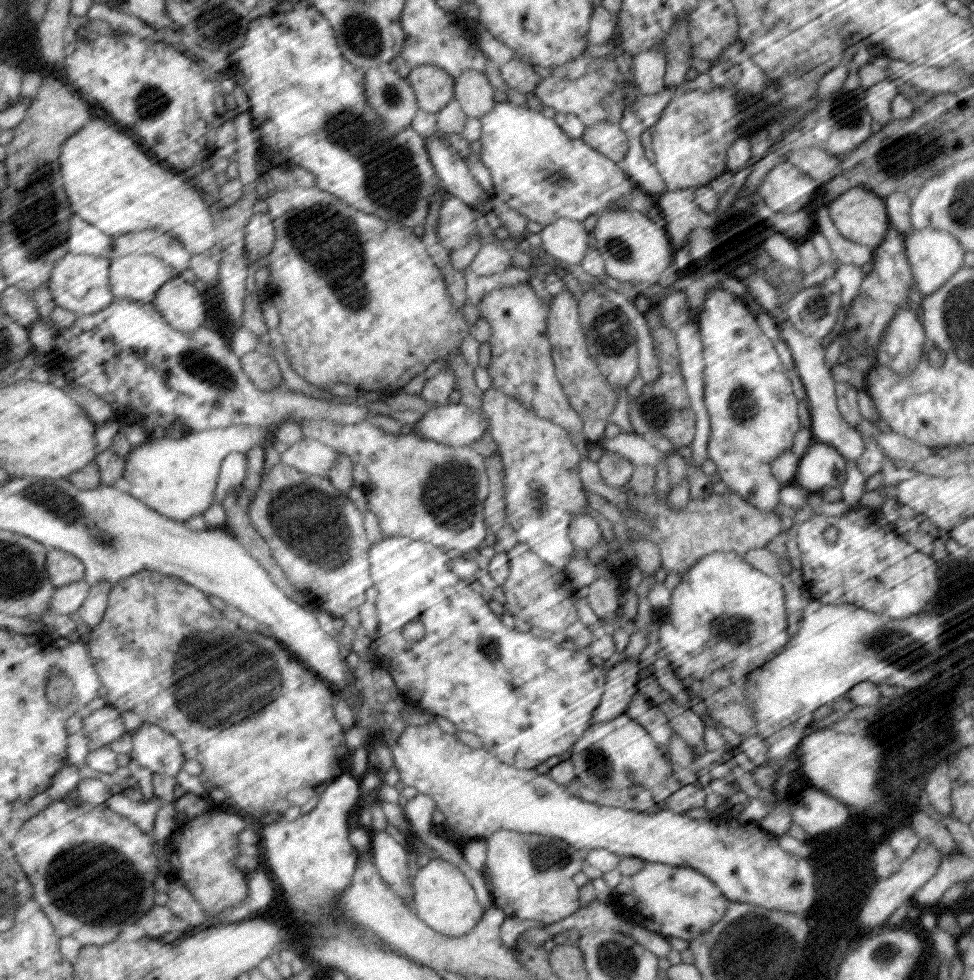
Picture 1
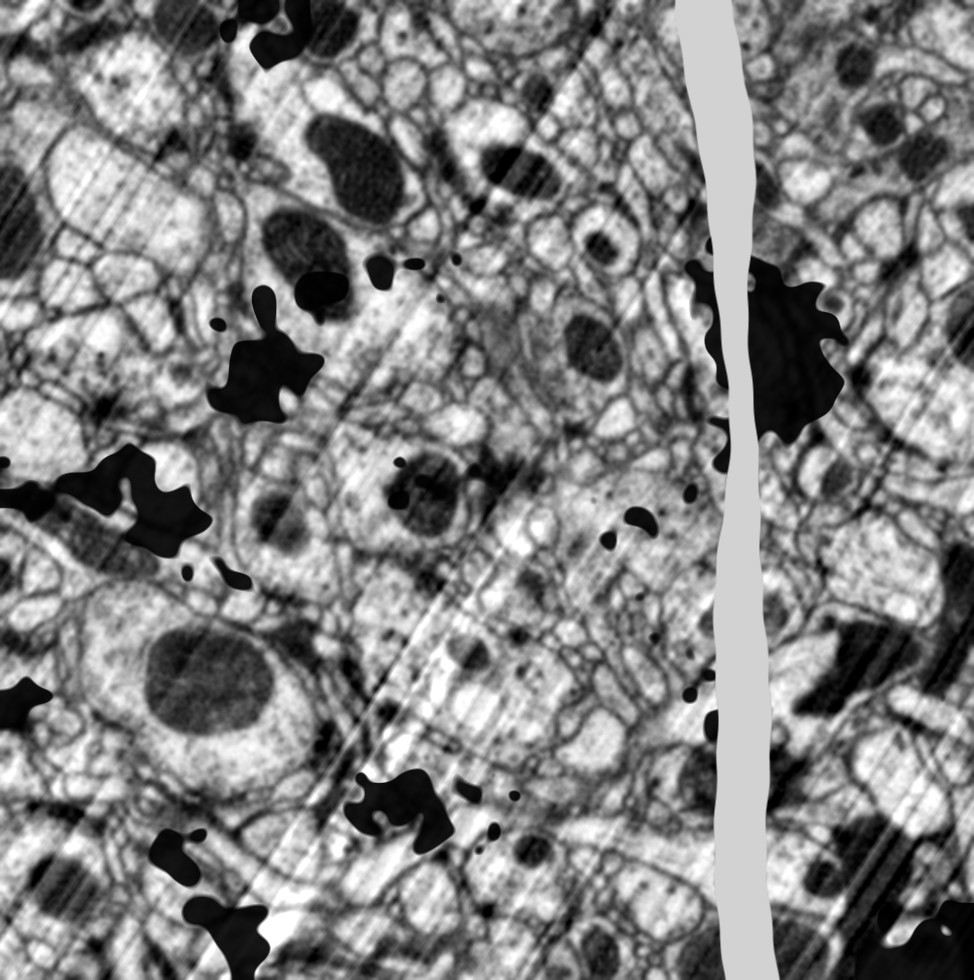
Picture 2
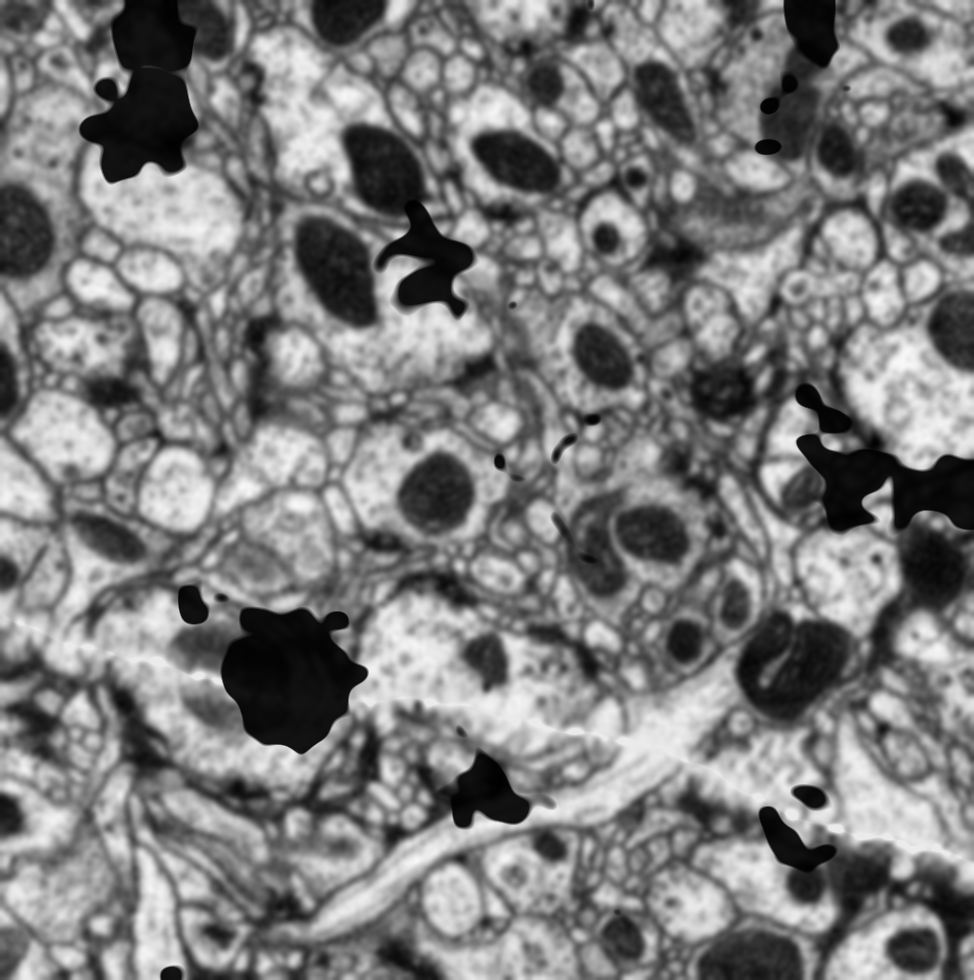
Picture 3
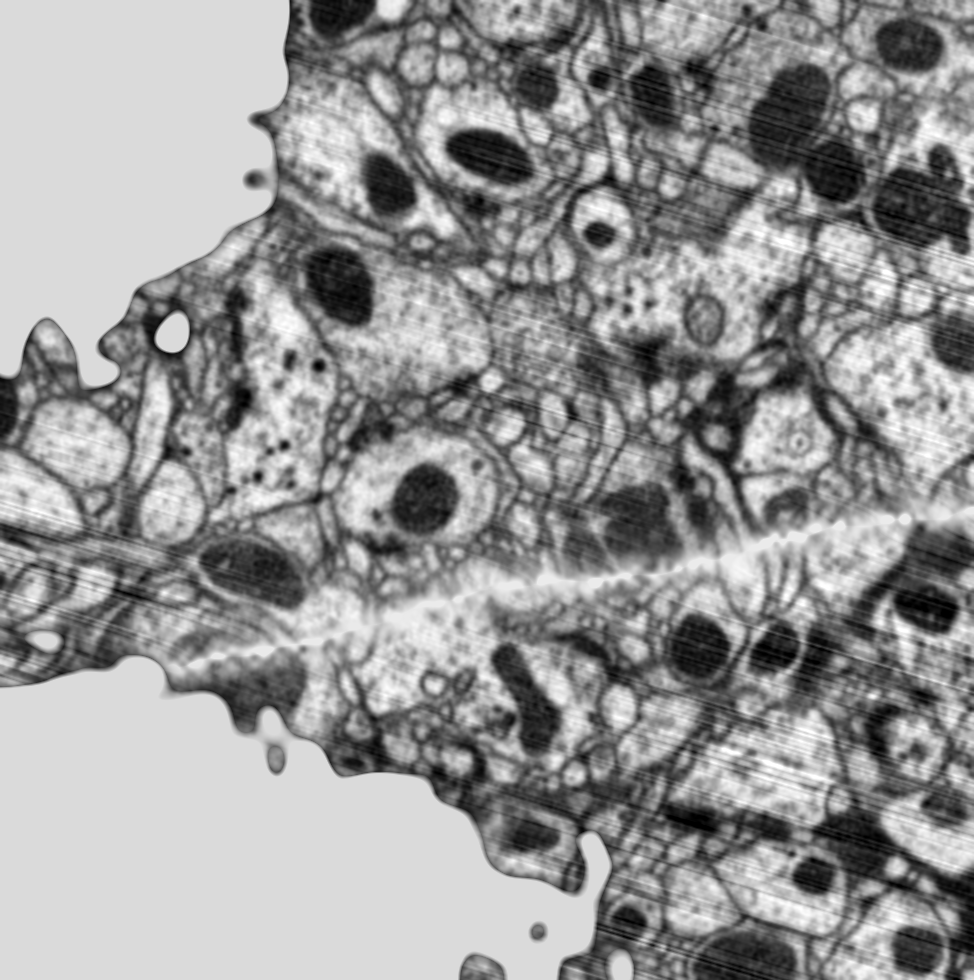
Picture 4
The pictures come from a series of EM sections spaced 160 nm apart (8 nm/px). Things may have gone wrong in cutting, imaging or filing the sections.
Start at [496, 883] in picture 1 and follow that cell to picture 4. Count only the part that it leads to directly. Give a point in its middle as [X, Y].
[527, 847]

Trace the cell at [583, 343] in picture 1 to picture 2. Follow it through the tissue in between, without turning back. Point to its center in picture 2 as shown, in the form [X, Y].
[541, 298]

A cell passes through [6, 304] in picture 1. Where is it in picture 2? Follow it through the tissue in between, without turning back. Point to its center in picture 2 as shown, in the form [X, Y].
[13, 314]

